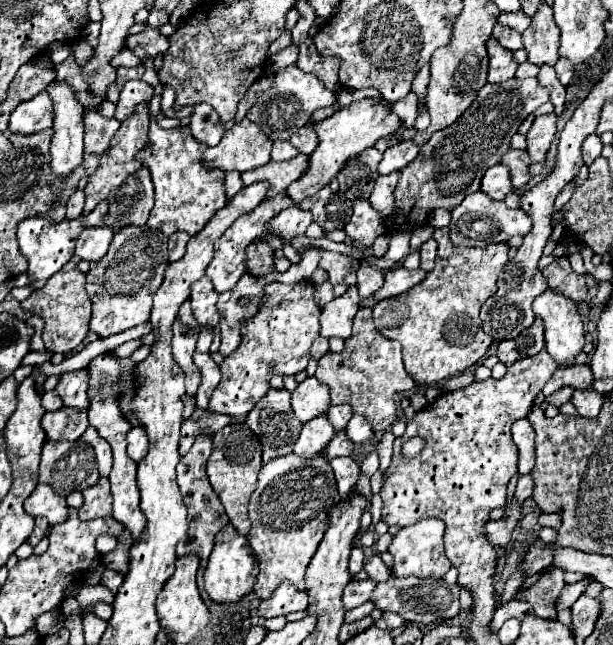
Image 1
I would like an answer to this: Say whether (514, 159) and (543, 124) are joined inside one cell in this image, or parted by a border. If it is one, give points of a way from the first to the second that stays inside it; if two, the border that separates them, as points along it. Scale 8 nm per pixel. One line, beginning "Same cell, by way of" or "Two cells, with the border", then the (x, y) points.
Two cells, with the border (526, 150), (531, 159), (530, 173), (533, 176)

